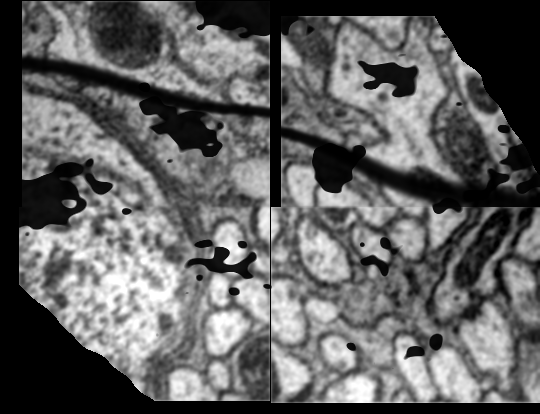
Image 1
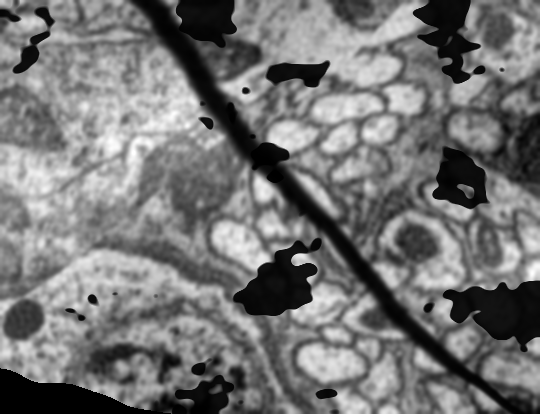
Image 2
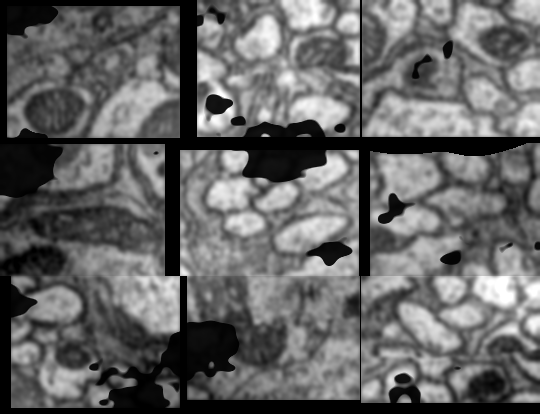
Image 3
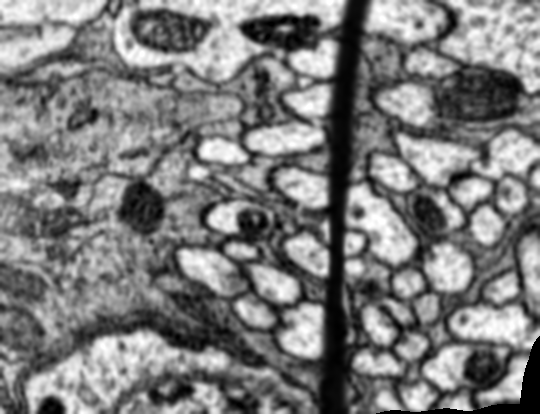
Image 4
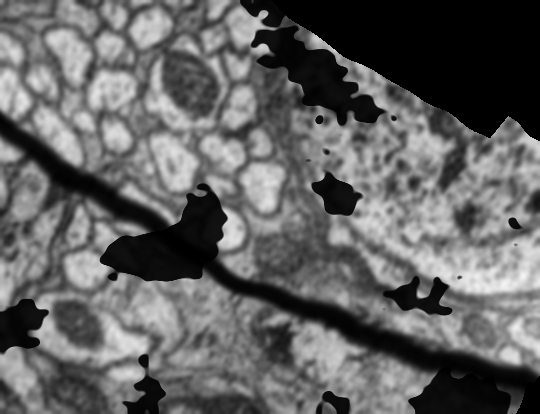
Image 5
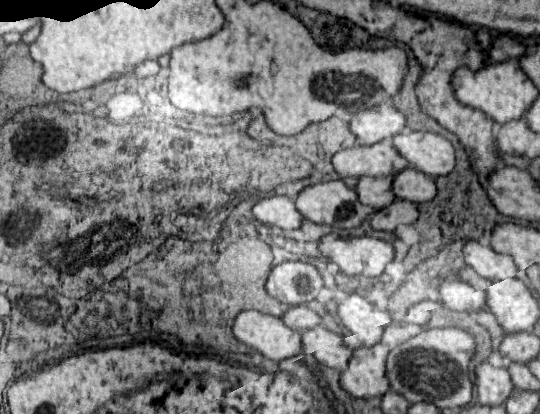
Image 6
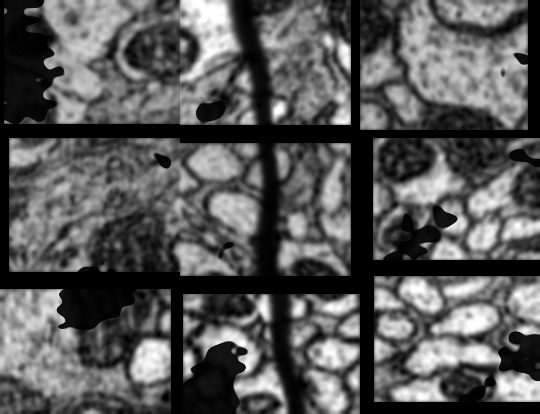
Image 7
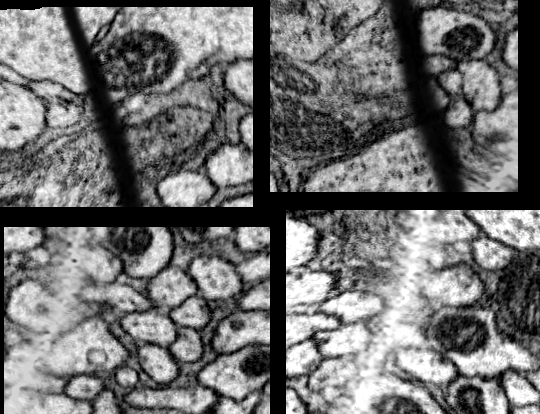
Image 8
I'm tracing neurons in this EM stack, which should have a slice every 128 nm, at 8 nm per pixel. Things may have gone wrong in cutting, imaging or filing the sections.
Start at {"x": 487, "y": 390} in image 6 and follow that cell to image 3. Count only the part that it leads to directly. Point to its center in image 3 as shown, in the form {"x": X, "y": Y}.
{"x": 494, "y": 287}

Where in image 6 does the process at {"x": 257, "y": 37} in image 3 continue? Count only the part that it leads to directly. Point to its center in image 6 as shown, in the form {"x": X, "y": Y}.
{"x": 360, "y": 317}

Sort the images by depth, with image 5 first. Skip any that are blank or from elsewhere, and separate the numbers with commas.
5, 1, 6, 4, 2, 8, 7, 3

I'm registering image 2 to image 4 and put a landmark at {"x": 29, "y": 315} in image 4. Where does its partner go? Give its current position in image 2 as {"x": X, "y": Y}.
{"x": 4, "y": 243}

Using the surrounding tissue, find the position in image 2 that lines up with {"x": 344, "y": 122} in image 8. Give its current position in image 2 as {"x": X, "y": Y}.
{"x": 30, "y": 263}

